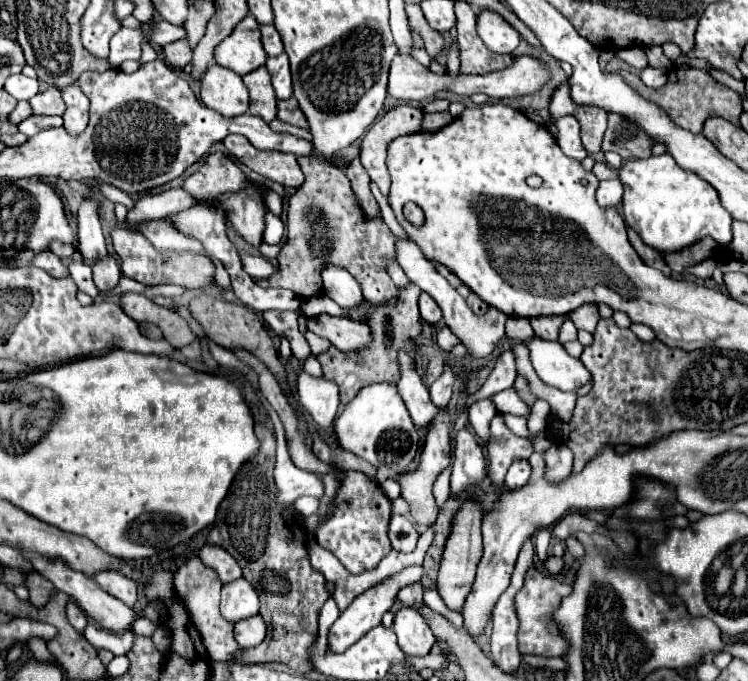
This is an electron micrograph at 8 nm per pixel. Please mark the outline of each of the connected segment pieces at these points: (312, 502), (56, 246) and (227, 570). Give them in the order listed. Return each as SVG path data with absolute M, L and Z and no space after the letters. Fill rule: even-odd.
M298 497L294 503L294 509L306 519L310 515L314 515L320 507L320 499L318 497Z
M60 241L50 243L50 249L52 249L60 259L68 259L68 257L72 257L74 251L76 251L72 245L64 245L64 243L60 243Z
M204 545L198 553L200 561L214 569L220 583L226 585L226 583L232 583L234 579L240 579L242 577L242 569L238 567L236 559L228 553L228 551L222 551L222 547L214 547L214 545Z

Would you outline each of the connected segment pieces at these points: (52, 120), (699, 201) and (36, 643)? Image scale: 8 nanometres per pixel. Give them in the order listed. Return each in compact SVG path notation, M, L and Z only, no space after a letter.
M32 115L28 119L24 119L18 129L20 133L24 133L26 137L36 135L42 129L50 129L50 127L60 127L62 125L62 117L40 117L40 115Z
M670 155L648 157L648 159L628 159L620 171L618 179L624 185L622 215L630 229L634 229L642 241L660 253L678 253L704 237L712 237L722 247L730 243L732 231L730 213L720 205L718 193L710 183L698 179L690 171L682 171Z
M33 638L30 639L26 646L33 653L36 659L40 659L41 661L54 661L54 663L58 663L57 659L54 655L51 655L50 651L47 648L47 642L41 638Z

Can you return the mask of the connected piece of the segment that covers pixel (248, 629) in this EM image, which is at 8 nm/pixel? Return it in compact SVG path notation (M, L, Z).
M254 615L250 619L242 619L234 625L234 639L242 649L260 645L264 635L266 635L266 625L260 615Z

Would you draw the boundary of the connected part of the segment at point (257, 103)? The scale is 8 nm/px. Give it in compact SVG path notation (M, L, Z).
M258 67L242 77L244 85L250 91L250 115L262 117L270 123L276 117L276 95L270 83L270 73L266 67Z

